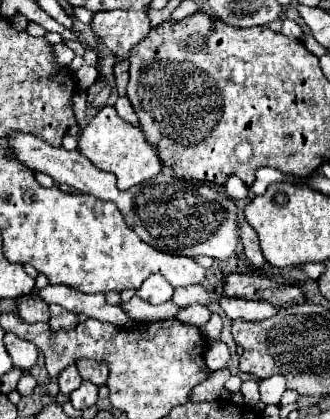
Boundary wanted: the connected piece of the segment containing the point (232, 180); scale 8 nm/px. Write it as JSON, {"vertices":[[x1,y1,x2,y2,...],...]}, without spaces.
{"vertices":[[230,175,226,179,224,189,226,189,228,195,232,195,232,199,244,199,244,197,248,197,248,187,236,175]]}

